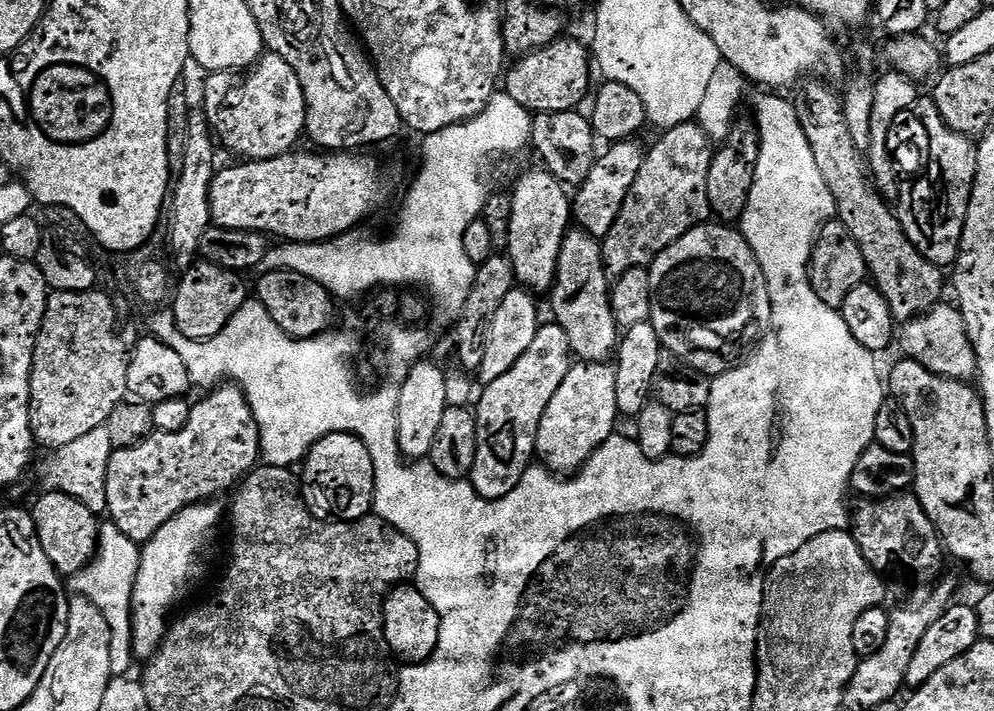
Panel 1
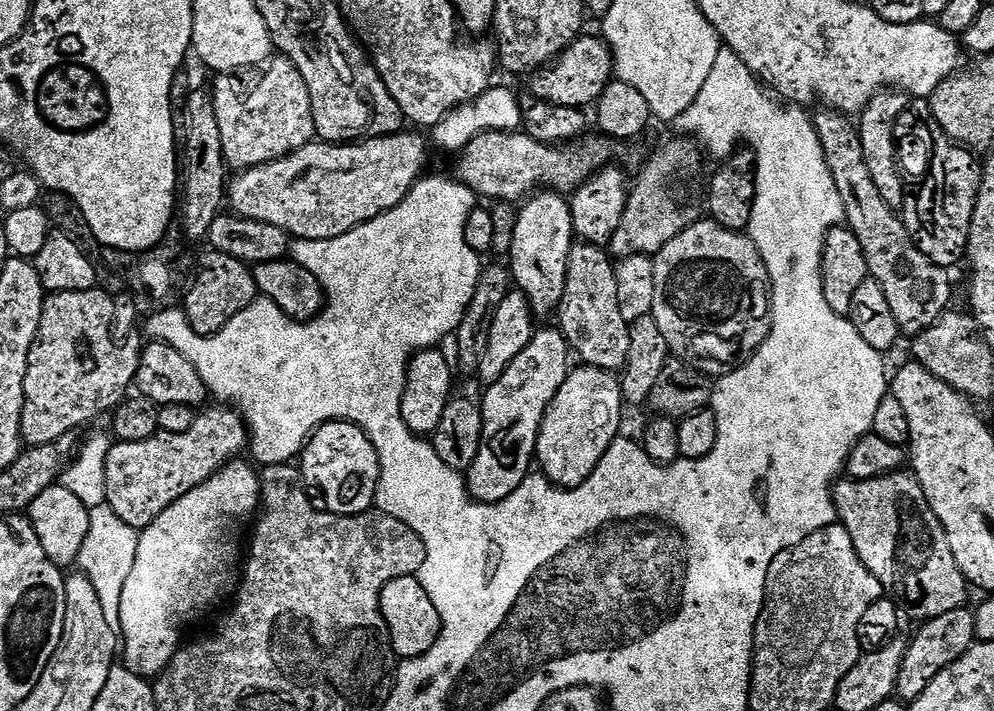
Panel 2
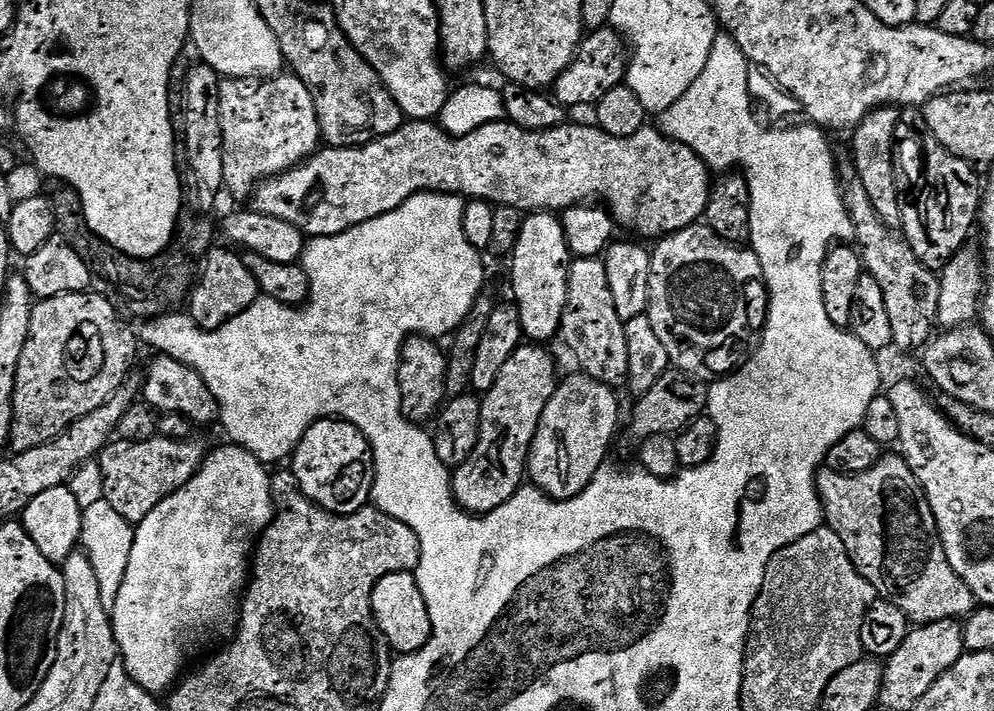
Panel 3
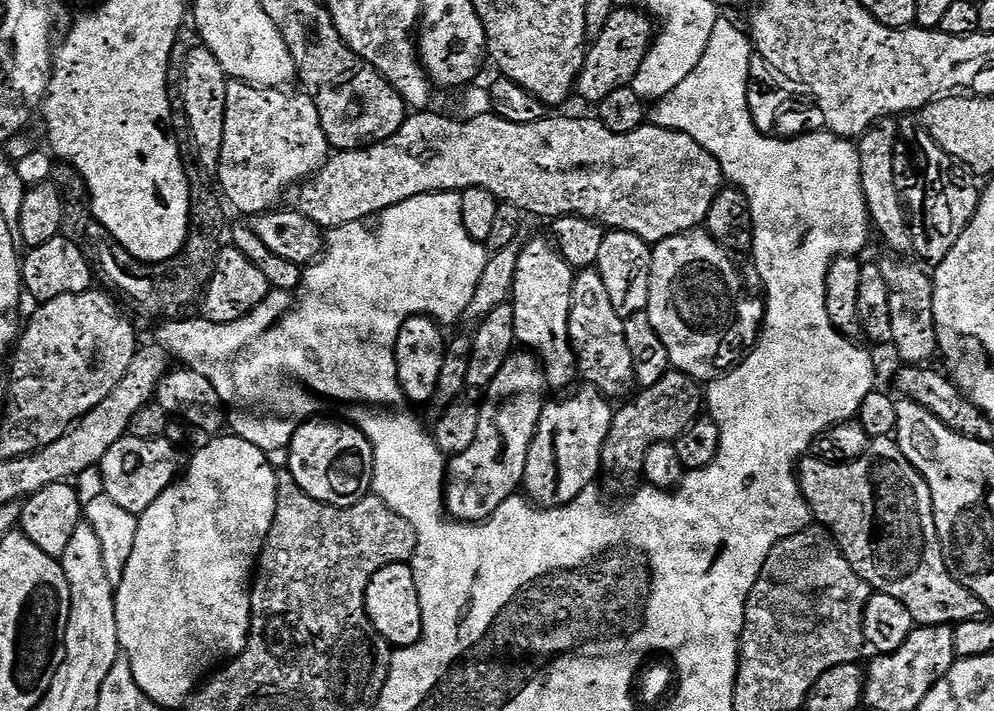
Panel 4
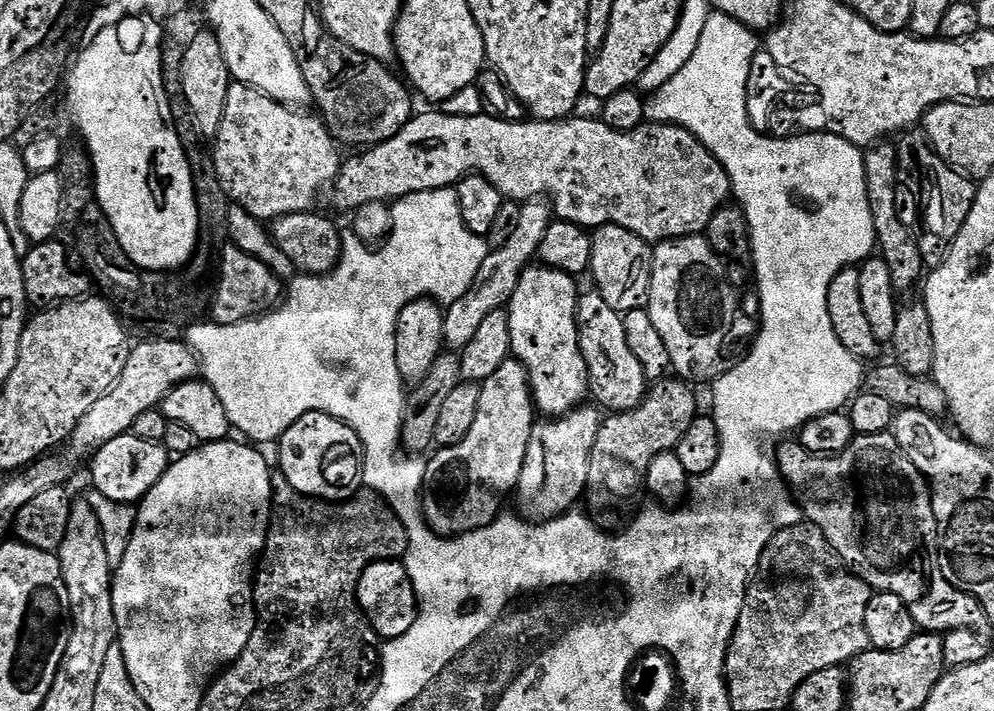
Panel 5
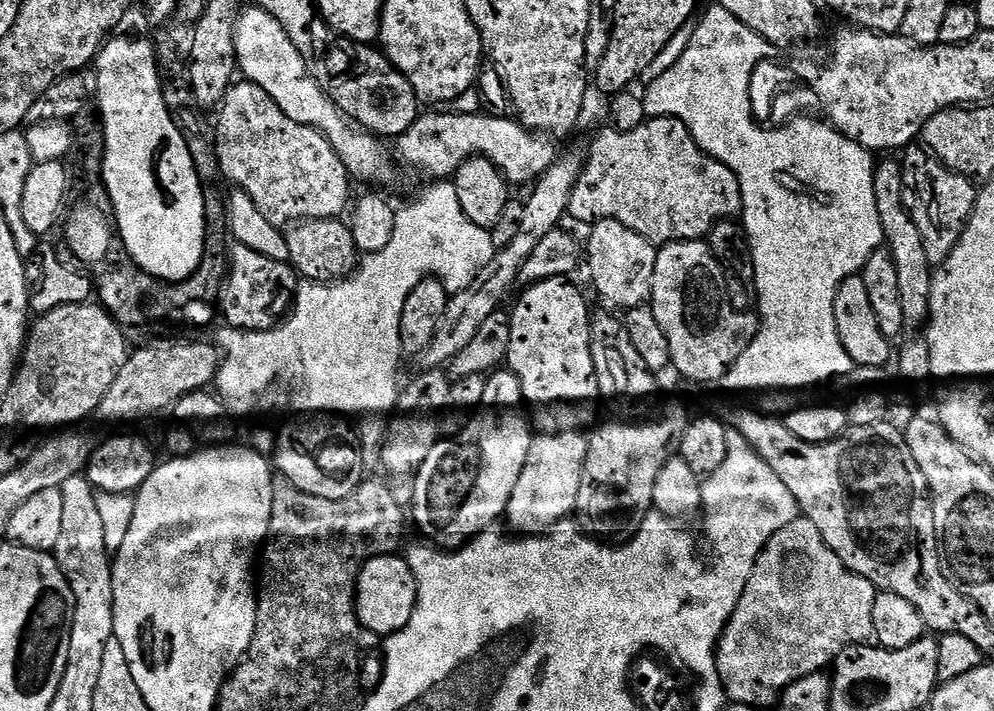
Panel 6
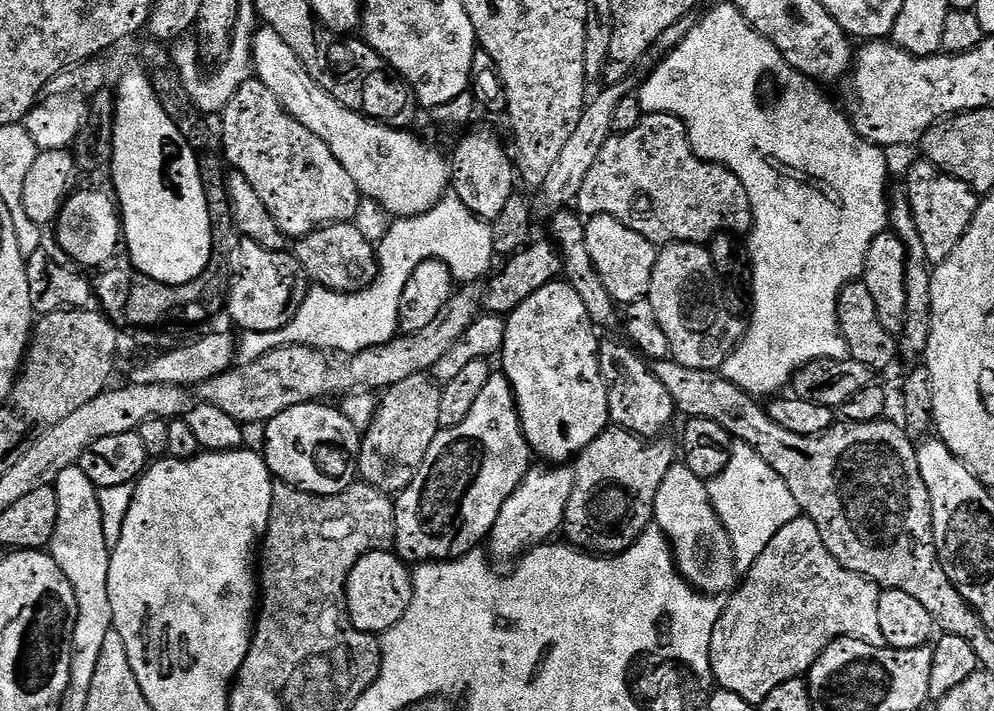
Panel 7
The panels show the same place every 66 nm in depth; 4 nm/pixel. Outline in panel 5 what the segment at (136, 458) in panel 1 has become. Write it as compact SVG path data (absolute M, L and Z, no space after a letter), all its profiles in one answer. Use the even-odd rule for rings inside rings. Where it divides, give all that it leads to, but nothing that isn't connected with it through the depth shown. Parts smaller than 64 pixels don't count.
M131 434L114 438L114 442L106 442L91 457L92 464L92 485L97 492L106 494L119 504L139 505L144 495L166 474L170 463L170 453L163 443L154 440L143 440Z

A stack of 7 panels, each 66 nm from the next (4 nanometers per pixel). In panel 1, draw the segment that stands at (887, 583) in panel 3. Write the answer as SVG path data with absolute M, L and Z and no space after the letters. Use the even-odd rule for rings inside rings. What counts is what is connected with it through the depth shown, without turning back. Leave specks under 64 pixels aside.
M901 494L868 498L861 504L864 505L857 512L855 509L851 513L850 531L872 569L881 574L889 572L900 580L917 580L920 584L931 585L941 575L940 563L946 557L946 549L939 530L930 522L926 510L922 510L920 499L915 494Z

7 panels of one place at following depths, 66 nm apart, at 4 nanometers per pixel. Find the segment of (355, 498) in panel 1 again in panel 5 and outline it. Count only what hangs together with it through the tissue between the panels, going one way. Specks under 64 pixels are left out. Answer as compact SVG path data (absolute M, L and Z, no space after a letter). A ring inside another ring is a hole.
M311 412L302 414L286 434L282 434L278 441L280 447L279 471L284 477L304 496L312 496L316 500L327 500L329 502L343 502L351 500L353 496L361 491L364 484L364 447L358 438L356 431L346 422L334 418L325 412Z

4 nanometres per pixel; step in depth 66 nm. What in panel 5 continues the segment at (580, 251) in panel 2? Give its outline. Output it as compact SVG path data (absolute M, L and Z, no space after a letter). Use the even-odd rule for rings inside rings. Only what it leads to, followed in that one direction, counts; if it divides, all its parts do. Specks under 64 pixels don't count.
M589 290L581 295L576 309L576 325L580 331L582 358L586 358L588 382L591 395L596 396L597 405L605 404L608 410L623 410L634 407L644 399L644 393L650 387L650 381L644 376L642 364L630 350L630 342L626 342L626 326L624 317L615 312L601 298L599 292Z

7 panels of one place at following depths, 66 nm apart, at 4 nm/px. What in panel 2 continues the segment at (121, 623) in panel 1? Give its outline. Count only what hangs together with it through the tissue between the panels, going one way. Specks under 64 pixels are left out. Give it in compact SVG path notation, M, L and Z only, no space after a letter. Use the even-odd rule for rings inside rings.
M107 502L91 509L88 517L90 530L86 530L86 542L82 542L78 568L90 578L90 582L94 582L94 590L98 590L98 598L102 598L102 610L106 610L109 620L116 622L120 619L122 586L126 586L126 574L130 574L138 554L140 532L126 526Z

